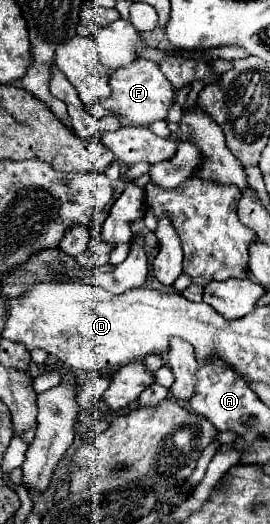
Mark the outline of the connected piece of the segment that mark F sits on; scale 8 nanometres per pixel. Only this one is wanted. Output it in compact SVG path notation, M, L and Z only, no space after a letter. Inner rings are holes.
M139 60L139 64L131 64L131 68L119 68L119 72L111 74L109 84L113 88L111 100L103 100L101 104L107 104L107 108L111 108L113 114L125 118L129 124L149 126L155 120L165 120L169 108L173 106L175 88L163 76L159 64L151 60Z

